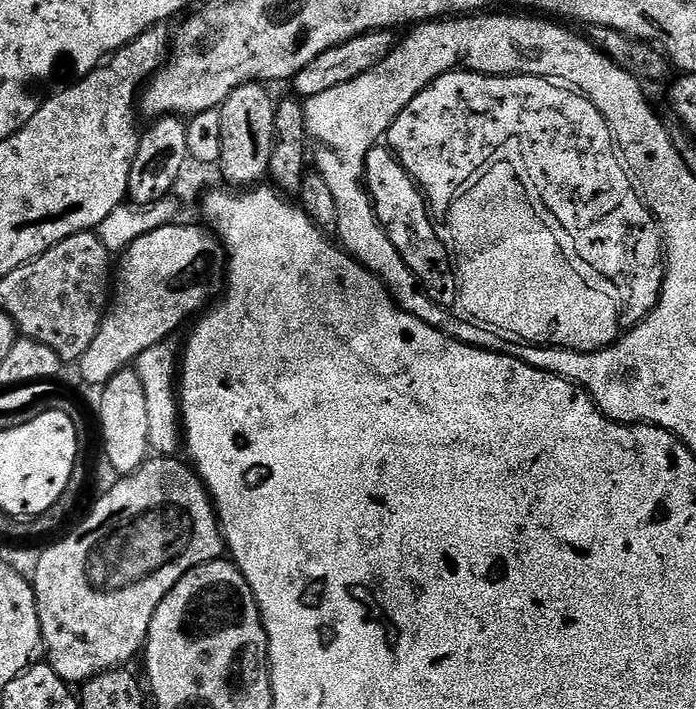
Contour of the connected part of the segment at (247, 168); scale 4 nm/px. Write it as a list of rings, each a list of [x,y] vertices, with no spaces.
[[[257,82],[238,86],[226,98],[226,102],[221,104],[218,111],[222,118],[222,154],[218,171],[224,175],[225,185],[231,186],[236,190],[247,190],[261,183],[260,179],[268,176],[270,166],[270,150],[274,150],[274,114],[276,113],[277,101],[272,100],[272,96],[267,92],[263,83]]]

